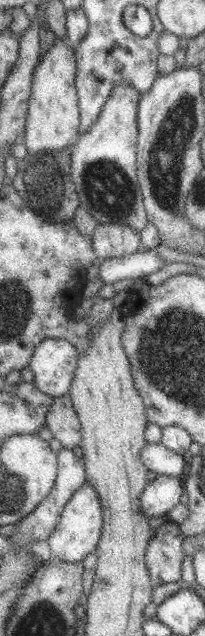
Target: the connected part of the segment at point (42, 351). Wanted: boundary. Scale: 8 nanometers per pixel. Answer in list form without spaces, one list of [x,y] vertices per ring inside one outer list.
[[[45,339],[34,350],[29,367],[35,374],[33,383],[44,394],[59,397],[68,394],[76,369],[76,348],[63,339]]]

